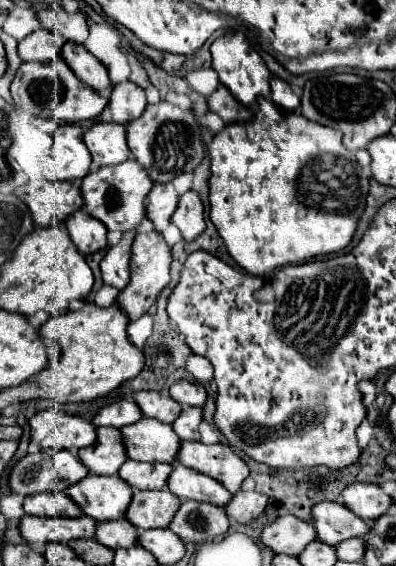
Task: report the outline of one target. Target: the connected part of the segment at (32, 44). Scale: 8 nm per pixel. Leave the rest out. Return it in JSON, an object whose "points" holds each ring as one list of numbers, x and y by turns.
{"points":[[40,28,18,42,18,54,24,62,30,62,30,60,50,62,56,56,60,56,62,44,64,44,62,36,58,36,56,32,50,32,48,28]]}

